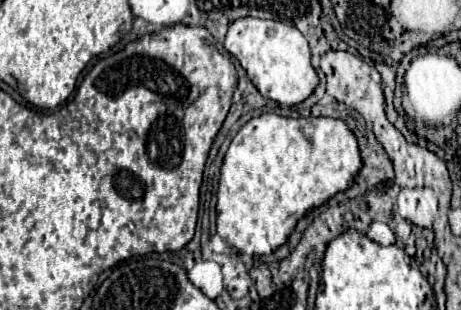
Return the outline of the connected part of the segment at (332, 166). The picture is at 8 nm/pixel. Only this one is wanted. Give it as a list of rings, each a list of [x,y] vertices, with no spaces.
[[[260,114],[248,120],[232,138],[218,184],[216,232],[240,254],[268,256],[286,242],[296,222],[312,208],[322,206],[336,192],[350,186],[362,166],[358,142],[342,120],[336,118],[284,118],[278,114]]]

